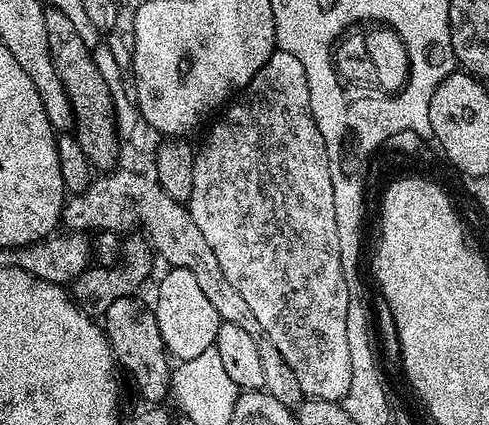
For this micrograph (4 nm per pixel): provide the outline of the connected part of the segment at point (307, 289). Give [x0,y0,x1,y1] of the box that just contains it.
[188,49,352,403]

